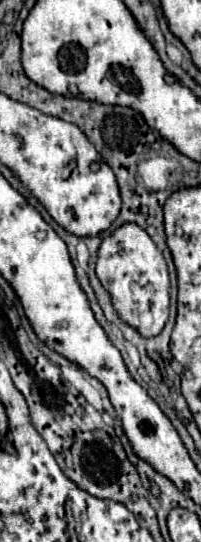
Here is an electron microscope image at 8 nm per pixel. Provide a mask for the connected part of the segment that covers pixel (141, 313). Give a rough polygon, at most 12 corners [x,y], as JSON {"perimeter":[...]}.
{"perimeter":[[142,228],[98,250],[96,274],[124,322],[162,332],[168,268]]}

